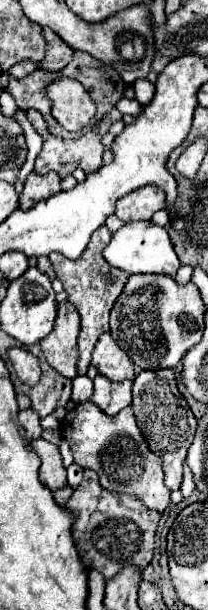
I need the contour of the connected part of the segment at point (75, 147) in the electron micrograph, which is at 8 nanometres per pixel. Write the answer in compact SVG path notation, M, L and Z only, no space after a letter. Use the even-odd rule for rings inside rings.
M113 108L111 112L107 112L105 118L101 118L85 136L77 138L77 140L65 140L65 138L55 138L47 132L47 124L43 120L43 116L35 110L27 110L27 120L33 124L33 128L37 130L37 134L43 138L43 150L39 152L37 160L35 160L35 172L37 174L47 174L47 172L57 172L61 178L69 176L75 168L81 168L85 174L89 172L95 172L99 166L101 166L101 156L103 156L103 144L101 144L101 136L107 134L109 126L115 122L115 120L121 120L121 112L117 108Z

